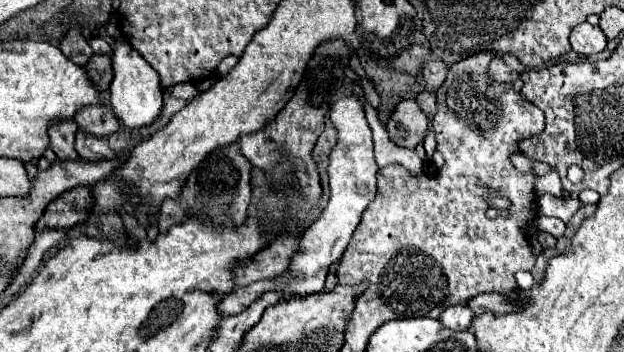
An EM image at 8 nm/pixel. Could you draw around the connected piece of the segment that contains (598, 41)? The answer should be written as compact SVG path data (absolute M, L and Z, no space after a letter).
M580 23L572 29L570 43L572 43L572 49L576 53L592 55L592 53L604 51L606 45L608 45L608 39L600 31L600 27L592 27L590 23Z

